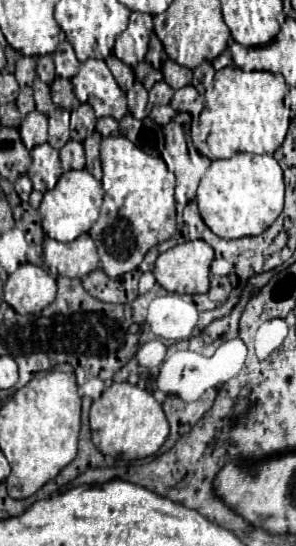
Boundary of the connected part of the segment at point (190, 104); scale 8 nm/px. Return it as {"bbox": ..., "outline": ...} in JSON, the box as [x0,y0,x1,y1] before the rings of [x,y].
{"bbox":[171,85,203,115],"outline":[[[187,85],[187,87],[183,87],[183,89],[177,89],[175,91],[175,95],[173,95],[173,99],[171,99],[171,107],[175,109],[175,111],[187,111],[187,113],[191,113],[191,115],[199,115],[199,111],[201,111],[201,107],[203,107],[203,103],[201,103],[203,99],[201,99],[201,95],[197,93],[197,89],[193,87],[193,85]]]}

